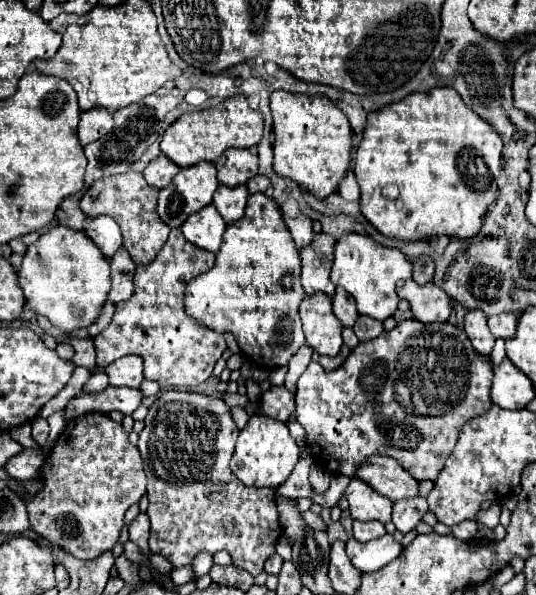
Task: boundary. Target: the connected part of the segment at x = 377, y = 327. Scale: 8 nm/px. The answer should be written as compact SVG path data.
M360 315L356 325L354 325L354 333L356 333L356 337L360 341L370 341L370 339L376 339L376 337L380 337L384 333L384 325L380 321L376 321L376 319Z

